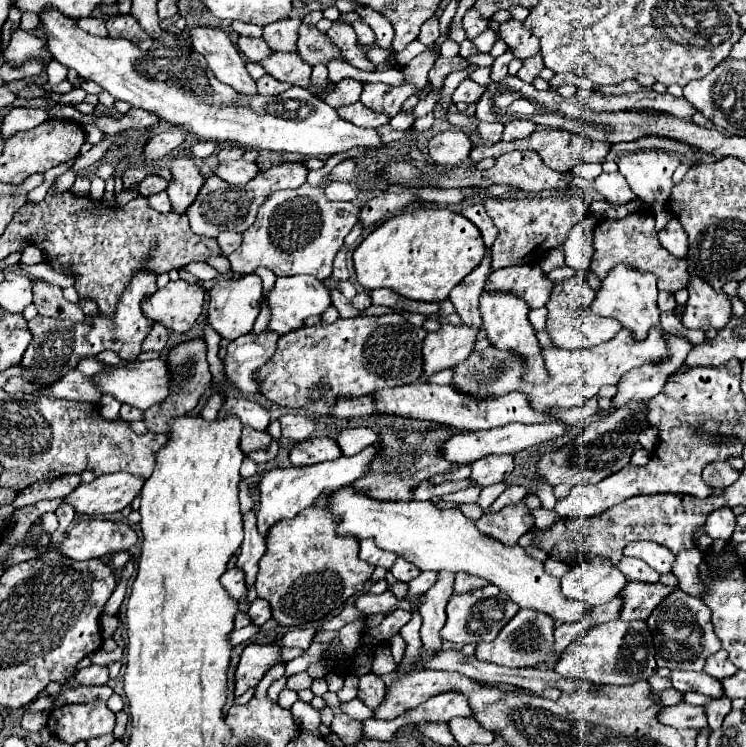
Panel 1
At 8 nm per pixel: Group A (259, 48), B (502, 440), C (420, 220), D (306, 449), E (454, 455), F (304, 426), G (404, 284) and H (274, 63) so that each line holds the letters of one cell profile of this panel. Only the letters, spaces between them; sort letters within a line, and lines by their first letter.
A
B E
C G
D
F
H

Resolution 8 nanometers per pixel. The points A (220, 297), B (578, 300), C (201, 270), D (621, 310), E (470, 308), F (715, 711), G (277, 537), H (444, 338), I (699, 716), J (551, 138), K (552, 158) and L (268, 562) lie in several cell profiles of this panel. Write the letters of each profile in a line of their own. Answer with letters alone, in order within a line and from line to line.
A
B
C
D
E
F
G L
H
I
J K

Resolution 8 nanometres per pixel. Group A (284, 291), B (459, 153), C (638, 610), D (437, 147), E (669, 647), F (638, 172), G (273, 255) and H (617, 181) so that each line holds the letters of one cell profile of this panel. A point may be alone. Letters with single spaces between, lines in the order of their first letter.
A
B D
C
E
F
G
H

